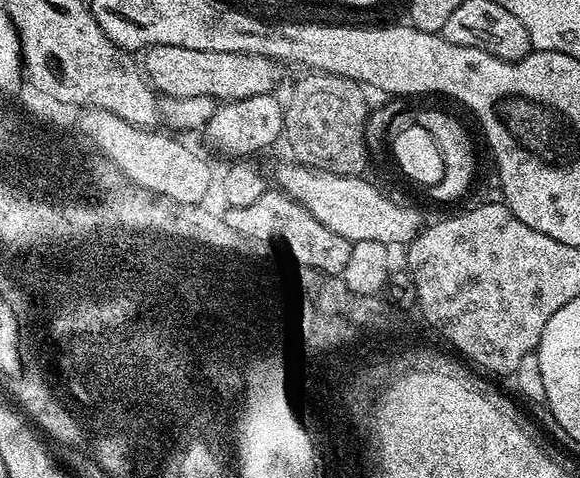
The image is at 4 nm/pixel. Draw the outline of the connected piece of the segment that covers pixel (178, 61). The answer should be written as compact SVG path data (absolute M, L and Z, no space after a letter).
M157 45L147 48L145 58L147 58L146 78L160 92L165 91L169 97L209 97L216 101L234 101L268 94L275 83L276 60L266 59L264 55L213 53Z

